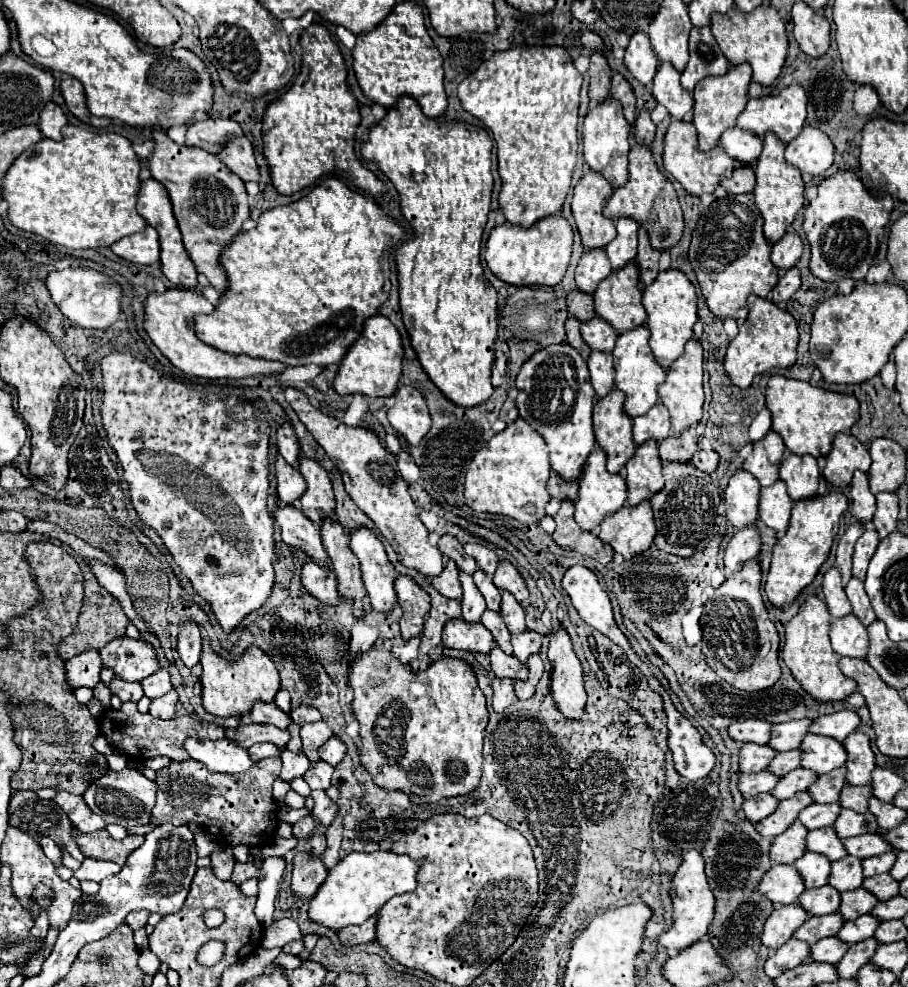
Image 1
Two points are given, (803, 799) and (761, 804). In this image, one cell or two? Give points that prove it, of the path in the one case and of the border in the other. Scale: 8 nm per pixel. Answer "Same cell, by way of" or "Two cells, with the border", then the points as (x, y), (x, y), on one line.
Two cells, with the border (757, 824), (758, 821), (762, 821), (762, 819), (766, 819), (766, 817), (774, 813), (779, 807), (781, 800)

